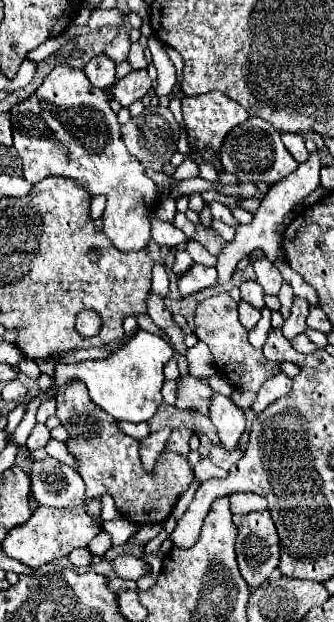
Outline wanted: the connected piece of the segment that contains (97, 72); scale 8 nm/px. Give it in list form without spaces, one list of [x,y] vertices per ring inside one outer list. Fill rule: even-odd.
[[[103,55],[93,57],[83,71],[89,77],[89,81],[99,89],[107,89],[115,81],[115,63],[107,61],[107,57]]]

